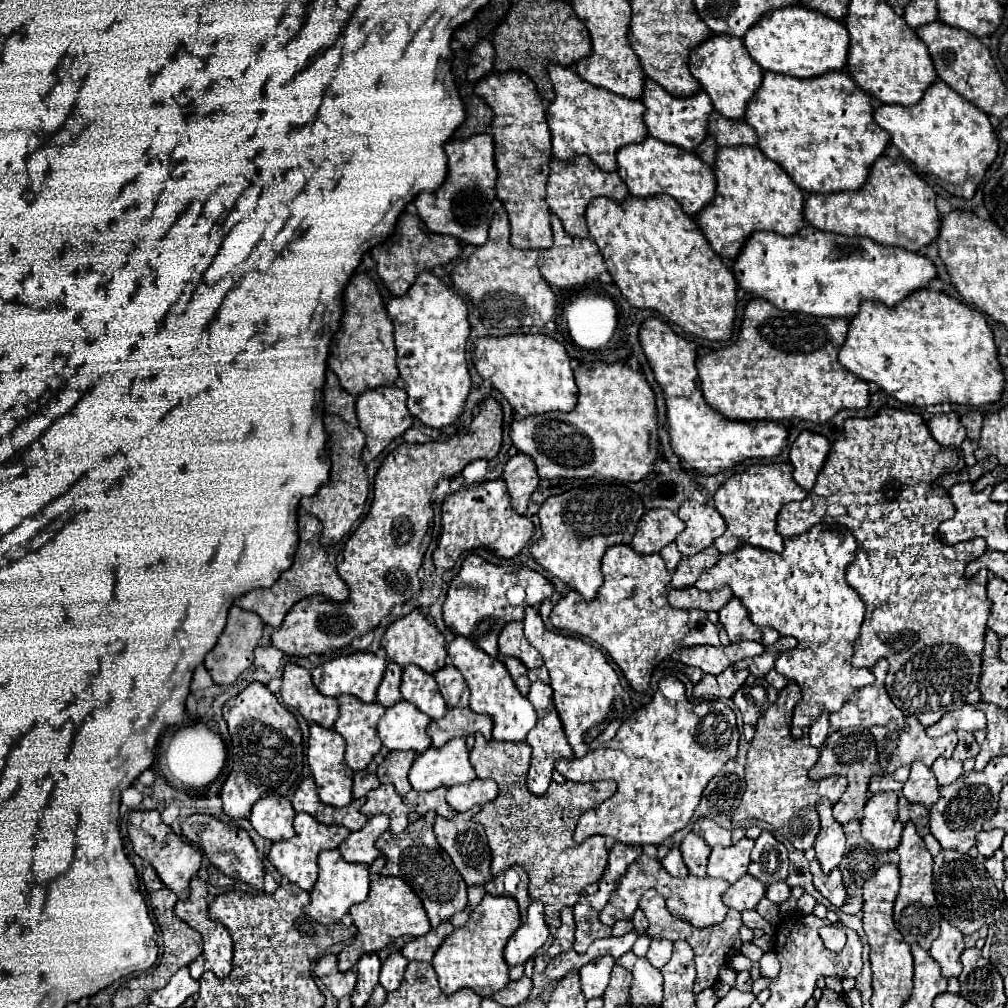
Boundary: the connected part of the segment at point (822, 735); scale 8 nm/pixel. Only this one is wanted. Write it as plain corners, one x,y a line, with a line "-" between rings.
823,711
821,717
811,725
811,731
809,731
809,741
813,747
821,747
823,741
827,739
829,735
829,713

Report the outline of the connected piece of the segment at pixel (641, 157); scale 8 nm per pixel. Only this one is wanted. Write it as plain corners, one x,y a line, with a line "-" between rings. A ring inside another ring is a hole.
645,137
643,143
625,145
617,151
617,173
623,183
629,187
629,193
635,197
649,195
671,195
683,207
683,211
695,217
709,199
713,199
715,179
713,169
703,163
693,151
683,151
677,145
665,145
659,139

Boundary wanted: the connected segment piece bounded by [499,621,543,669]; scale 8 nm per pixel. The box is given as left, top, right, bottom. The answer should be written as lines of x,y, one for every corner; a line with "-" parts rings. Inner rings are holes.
511,621
503,627
503,631
499,635
499,653
521,659
529,669
543,665
543,659
541,659
539,651
533,649
529,645
529,641
525,639
521,621

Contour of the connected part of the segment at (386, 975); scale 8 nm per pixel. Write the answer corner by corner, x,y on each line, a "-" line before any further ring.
393,951
379,973
379,983
385,987
385,991
395,991
403,979
403,971
407,967
407,959
401,955
401,951

